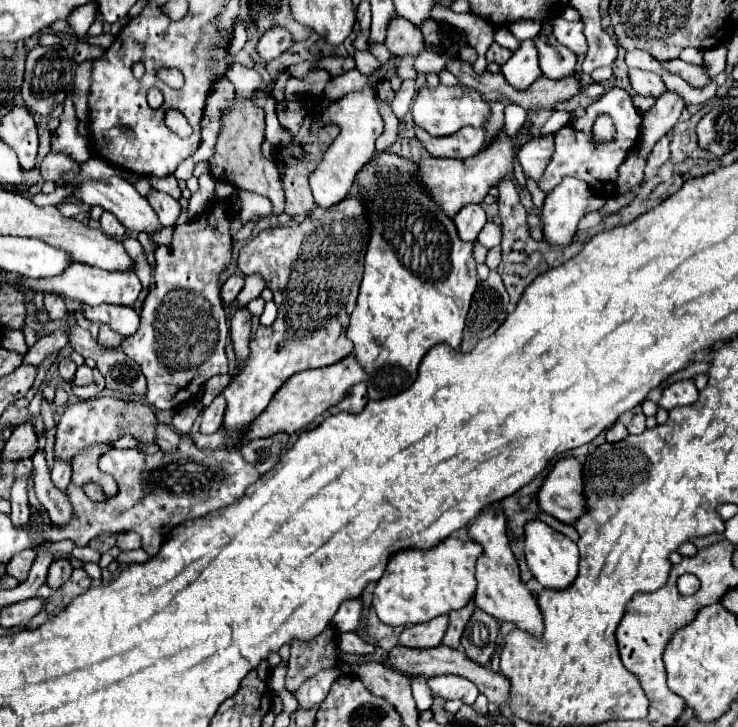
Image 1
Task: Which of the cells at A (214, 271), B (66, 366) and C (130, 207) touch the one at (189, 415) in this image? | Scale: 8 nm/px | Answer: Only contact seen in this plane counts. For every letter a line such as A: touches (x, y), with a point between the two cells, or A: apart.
A: touches (185, 403)
B: apart
C: apart

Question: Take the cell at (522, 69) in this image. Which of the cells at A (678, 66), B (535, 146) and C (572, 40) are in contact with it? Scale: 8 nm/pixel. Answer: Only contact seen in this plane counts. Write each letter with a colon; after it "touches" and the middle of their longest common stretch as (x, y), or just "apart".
A: apart
B: apart
C: apart

